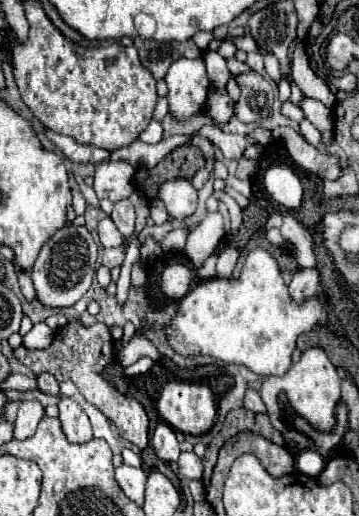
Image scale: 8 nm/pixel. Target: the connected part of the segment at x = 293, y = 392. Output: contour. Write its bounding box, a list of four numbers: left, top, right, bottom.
[261,347,341,431]

